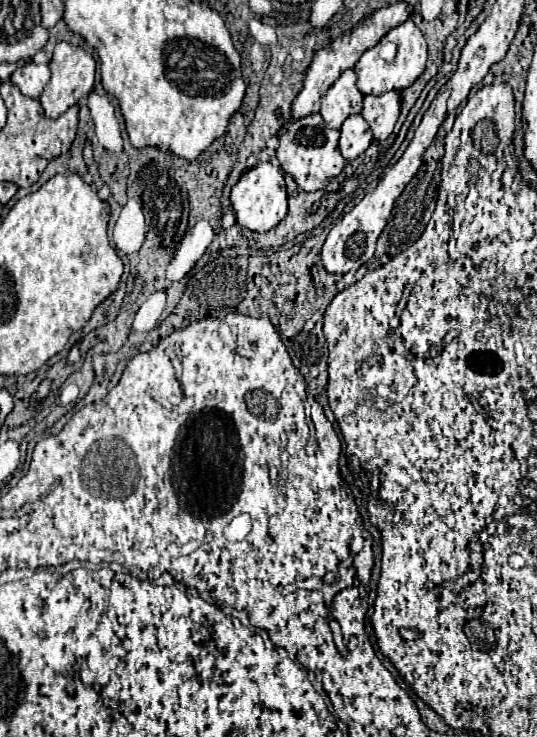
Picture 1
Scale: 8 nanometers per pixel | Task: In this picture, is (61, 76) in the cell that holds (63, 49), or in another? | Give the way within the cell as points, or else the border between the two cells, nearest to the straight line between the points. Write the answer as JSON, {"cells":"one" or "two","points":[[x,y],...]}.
{"cells":"one","points":[[59,63]]}

